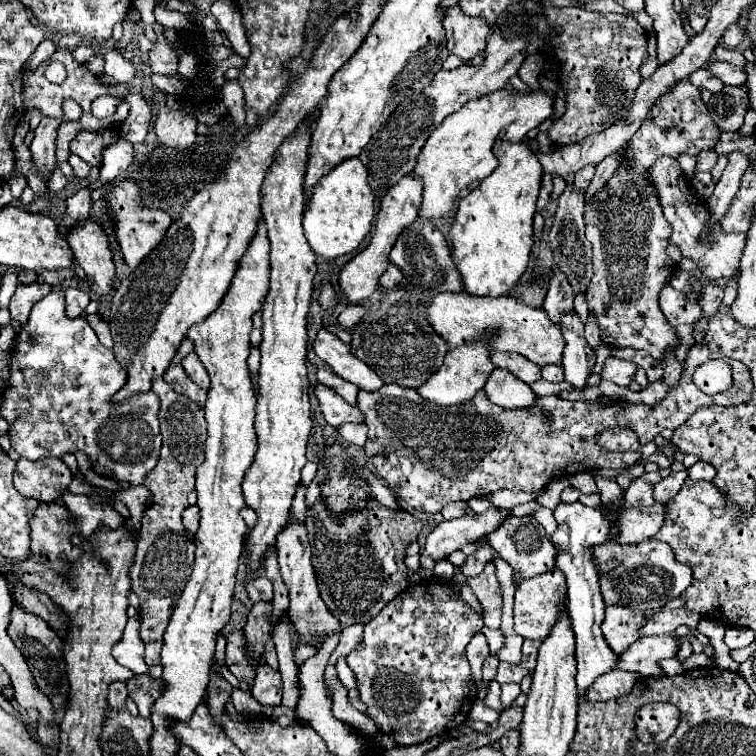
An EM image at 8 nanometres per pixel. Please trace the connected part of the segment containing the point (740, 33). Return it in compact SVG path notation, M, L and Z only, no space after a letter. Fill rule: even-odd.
M734 23L734 25L730 25L730 27L726 29L726 33L722 35L722 45L724 45L724 49L736 49L742 39L744 39L744 29L740 29L740 27Z

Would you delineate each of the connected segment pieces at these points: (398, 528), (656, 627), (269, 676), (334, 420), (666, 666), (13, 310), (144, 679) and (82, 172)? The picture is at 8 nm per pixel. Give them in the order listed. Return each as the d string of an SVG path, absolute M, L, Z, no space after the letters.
M318 499L306 513L306 529L312 543L312 565L316 569L318 589L322 601L330 609L330 613L342 623L342 627L354 623L368 623L372 617L380 613L380 609L392 601L400 591L408 587L408 567L404 565L406 547L416 541L422 531L422 521L404 509L384 507L378 499L368 499L366 511L348 511L344 519L332 519L328 509L324 507L324 499Z
M684 609L660 611L660 613L654 613L652 617L648 617L644 621L644 627L640 627L640 635L642 637L648 637L648 635L668 635L668 633L672 633L680 625L696 627L700 619L702 619L702 615L688 613Z
M262 663L258 667L258 673L252 685L252 697L262 705L280 705L280 699L282 699L280 673L274 671L270 665Z
M316 383L316 397L320 401L320 407L322 407L322 413L324 413L324 419L338 427L340 423L346 423L346 421L356 421L356 423L362 423L364 421L364 415L358 407L352 407L348 405L334 389L322 385L322 383Z
M676 658L663 659L658 662L658 666L665 672L667 675L673 676L676 674L681 674L686 672L685 668L681 665Z
M30 283L30 285L18 285L12 301L10 301L10 315L12 321L18 321L20 325L24 325L28 321L30 309L32 305L42 299L44 295L48 295L52 291L52 287L48 283Z
M134 675L132 679L126 681L126 685L128 685L128 695L138 705L140 715L150 719L154 701L164 693L164 681L154 679L150 675Z
M71 153L68 162L77 178L86 178L90 173L89 165L77 155Z

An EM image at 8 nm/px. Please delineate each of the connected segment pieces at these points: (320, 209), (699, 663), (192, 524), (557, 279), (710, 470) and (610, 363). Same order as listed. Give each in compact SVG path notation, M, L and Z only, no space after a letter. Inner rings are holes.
M346 159L340 167L328 171L320 183L312 189L312 197L304 209L304 235L310 247L328 259L336 259L354 251L368 235L374 219L374 195L368 187L368 173L360 159Z
M692 653L686 661L684 661L686 669L696 669L696 667L708 667L708 665L714 665L712 663L712 657L708 657L706 653Z
M196 505L186 507L186 511L182 513L184 527L186 527L190 533L196 533L196 529L198 529L198 519L200 519L200 515L198 515L198 513L200 513L200 511L198 511L198 507L196 507Z
M554 265L552 277L548 279L548 291L546 291L546 297L542 303L550 321L558 323L558 319L564 311L572 311L572 299L574 299L574 291L572 291L572 287L568 287L568 277L564 273L560 273L558 267Z
M704 461L694 463L686 471L688 471L688 479L692 479L692 481L712 481L716 475L714 467L710 463L704 463Z
M608 357L604 361L604 369L600 373L600 377L604 381L612 381L620 387L628 387L630 381L634 379L634 371L636 371L636 365L632 361L620 361L616 357Z

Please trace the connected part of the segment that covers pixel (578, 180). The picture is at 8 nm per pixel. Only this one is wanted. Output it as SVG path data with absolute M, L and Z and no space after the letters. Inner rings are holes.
M586 165L582 171L578 171L574 175L574 181L572 181L572 185L576 187L576 191L586 191L586 187L590 185L592 175L594 175L594 167L592 165Z

